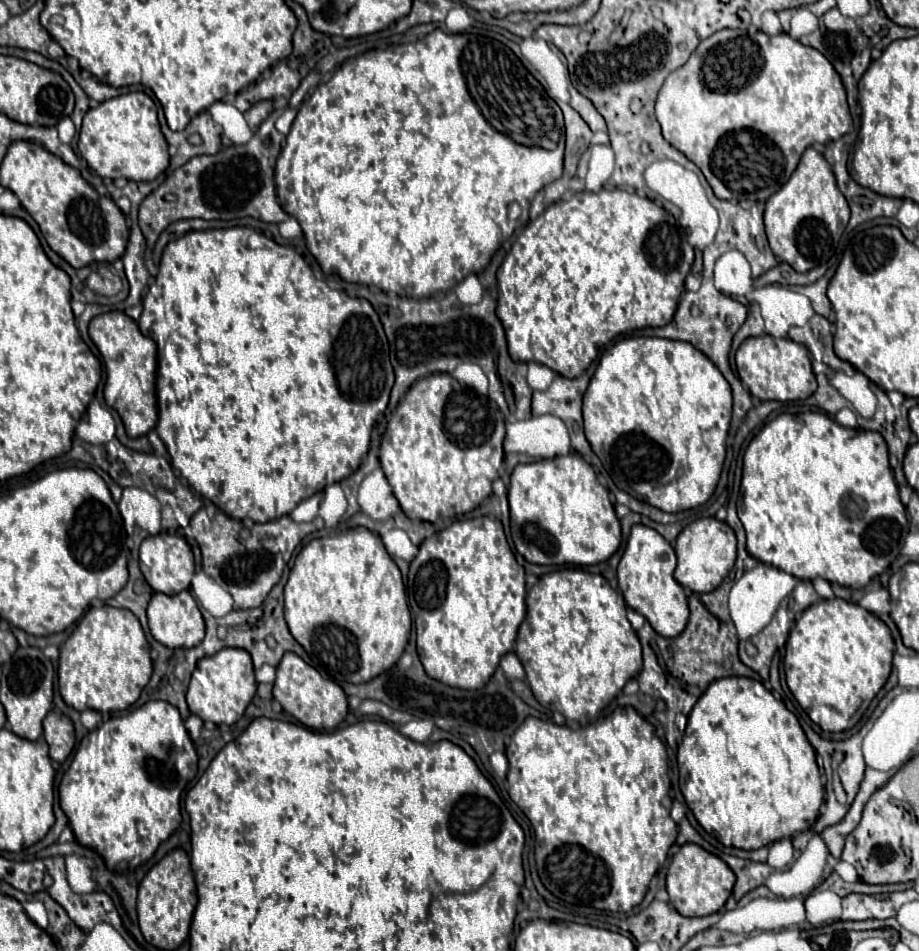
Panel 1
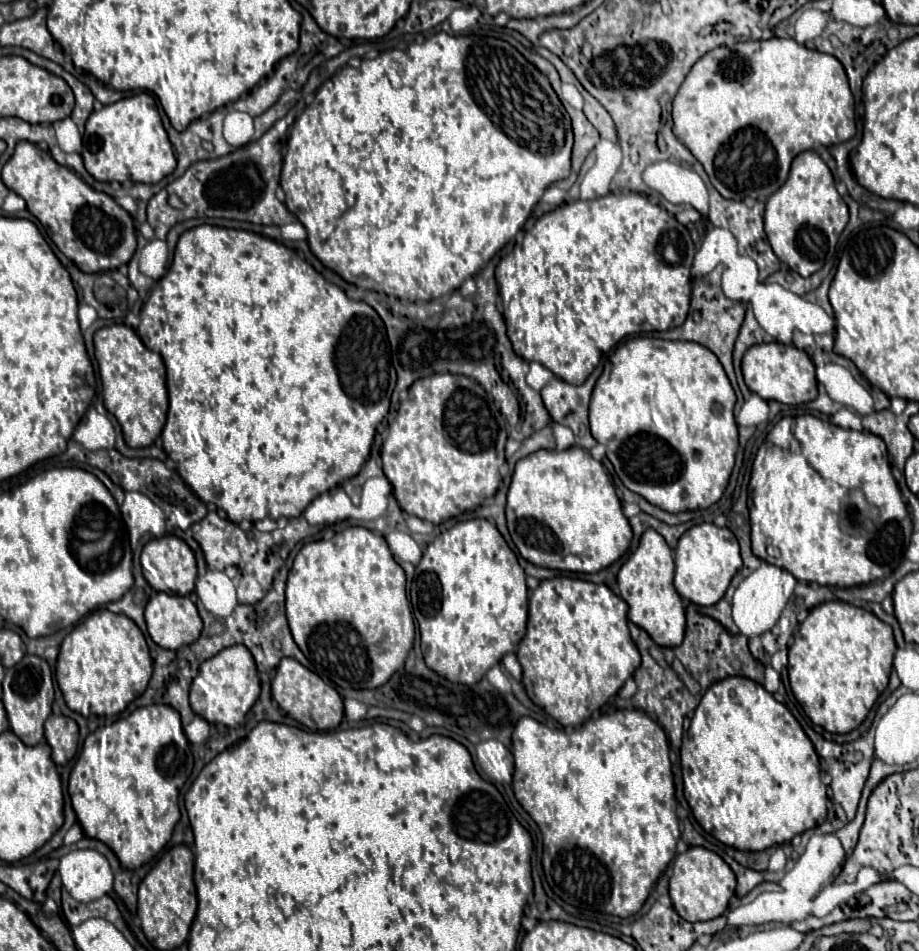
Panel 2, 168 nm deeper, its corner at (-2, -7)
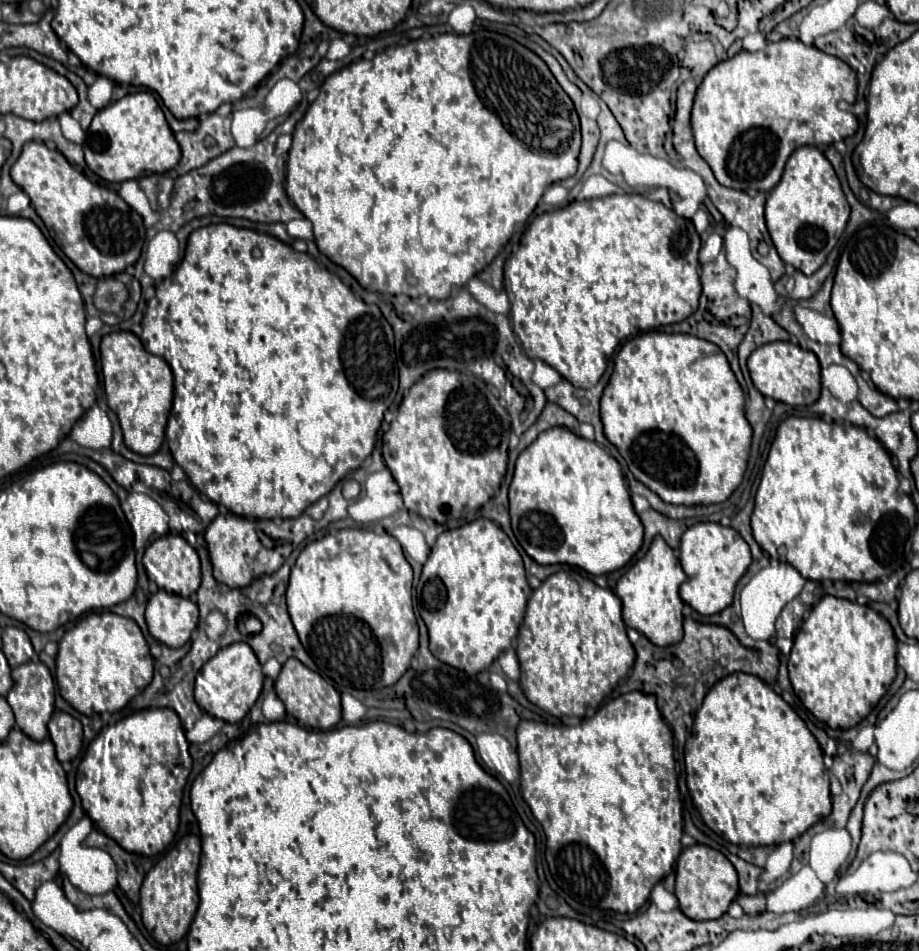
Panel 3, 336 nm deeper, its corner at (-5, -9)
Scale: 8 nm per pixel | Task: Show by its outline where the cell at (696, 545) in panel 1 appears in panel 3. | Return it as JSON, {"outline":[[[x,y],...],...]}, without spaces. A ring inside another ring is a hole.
{"outline":[[[697,522],[681,536],[679,560],[687,574],[687,580],[679,588],[679,596],[699,614],[711,616],[731,606],[735,586],[751,564],[751,550],[737,530],[717,522]]]}

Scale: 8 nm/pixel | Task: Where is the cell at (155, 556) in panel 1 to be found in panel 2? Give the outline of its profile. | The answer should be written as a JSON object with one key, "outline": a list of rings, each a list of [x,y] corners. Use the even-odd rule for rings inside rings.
{"outline":[[[166,534],[164,538],[150,540],[140,556],[142,562],[142,572],[146,582],[156,590],[172,596],[188,596],[194,590],[196,584],[196,560],[188,544],[176,536]]]}

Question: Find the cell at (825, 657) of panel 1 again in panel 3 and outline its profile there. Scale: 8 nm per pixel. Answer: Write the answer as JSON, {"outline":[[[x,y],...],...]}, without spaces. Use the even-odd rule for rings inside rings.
{"outline":[[[825,594],[811,608],[809,618],[801,624],[799,632],[793,638],[793,648],[789,654],[789,680],[799,700],[815,718],[831,728],[853,728],[877,706],[877,702],[887,692],[887,686],[891,686],[891,682],[895,680],[895,654],[897,640],[893,628],[881,614],[877,614],[869,606]]]}

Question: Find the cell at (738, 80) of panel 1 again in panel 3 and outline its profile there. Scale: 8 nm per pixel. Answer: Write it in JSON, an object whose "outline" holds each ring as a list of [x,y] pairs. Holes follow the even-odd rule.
{"outline":[[[785,38],[771,42],[759,52],[739,52],[737,56],[713,66],[697,88],[691,126],[695,146],[701,158],[711,166],[719,184],[735,190],[765,190],[769,192],[781,180],[783,166],[799,146],[829,146],[855,134],[857,118],[851,110],[841,110],[839,102],[853,104],[857,94],[857,76],[837,56],[825,54],[801,40]]]}

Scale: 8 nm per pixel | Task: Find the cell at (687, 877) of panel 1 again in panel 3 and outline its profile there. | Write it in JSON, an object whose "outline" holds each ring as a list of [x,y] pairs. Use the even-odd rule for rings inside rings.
{"outline":[[[695,844],[681,852],[677,860],[675,896],[685,916],[689,916],[691,920],[715,920],[727,912],[729,904],[735,900],[737,894],[739,894],[737,872],[719,850],[709,848],[705,844]]]}

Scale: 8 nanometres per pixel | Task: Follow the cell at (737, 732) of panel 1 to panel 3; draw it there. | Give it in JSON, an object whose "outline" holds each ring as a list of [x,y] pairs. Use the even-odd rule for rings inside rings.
{"outline":[[[753,674],[725,676],[707,692],[685,744],[685,772],[687,788],[703,822],[715,834],[739,846],[791,842],[831,814],[829,772],[823,764],[821,746],[795,710]]]}

